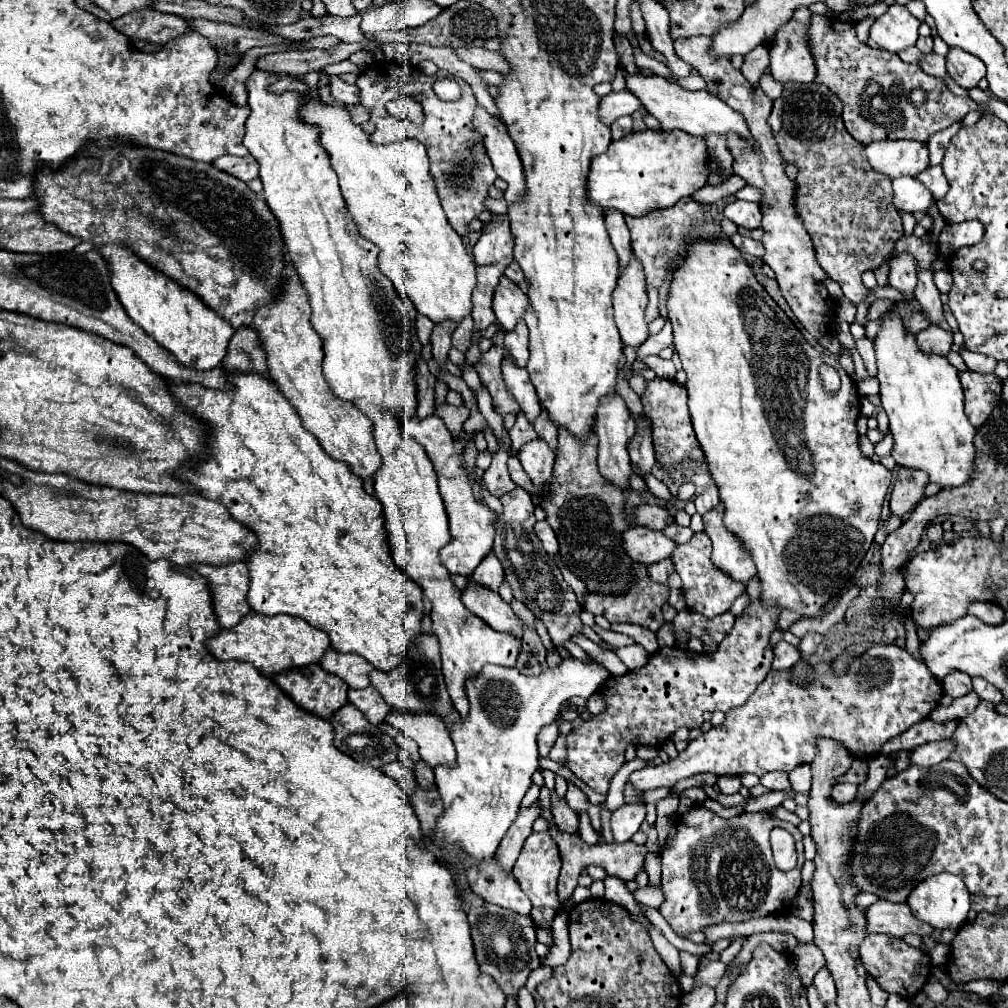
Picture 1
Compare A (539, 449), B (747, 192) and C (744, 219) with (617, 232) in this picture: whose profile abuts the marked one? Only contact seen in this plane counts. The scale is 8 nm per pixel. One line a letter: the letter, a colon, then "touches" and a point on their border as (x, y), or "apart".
A: apart
B: apart
C: apart

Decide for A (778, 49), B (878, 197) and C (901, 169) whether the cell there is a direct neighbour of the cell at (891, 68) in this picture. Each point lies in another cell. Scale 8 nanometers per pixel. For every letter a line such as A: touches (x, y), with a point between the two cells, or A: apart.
A: touches (808, 47)
B: touches (841, 111)
C: touches (896, 139)

